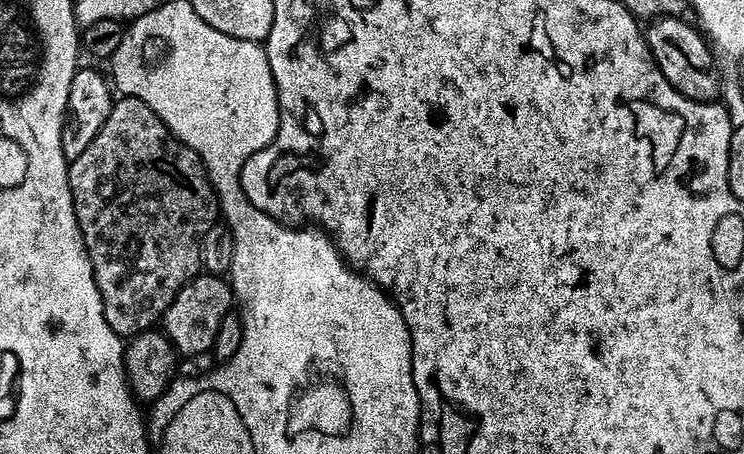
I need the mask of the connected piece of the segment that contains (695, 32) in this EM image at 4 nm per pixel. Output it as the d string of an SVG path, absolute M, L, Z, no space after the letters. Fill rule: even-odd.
M662 16L647 25L646 39L666 82L670 82L670 86L677 88L686 98L712 102L721 95L722 75L716 69L717 57L695 23L687 24L680 16Z

